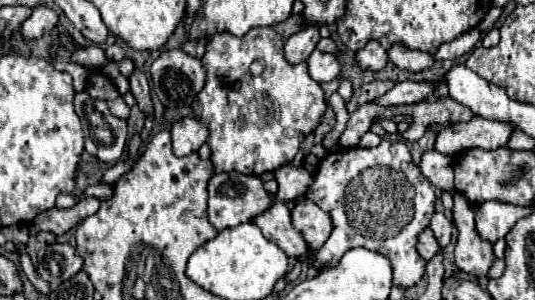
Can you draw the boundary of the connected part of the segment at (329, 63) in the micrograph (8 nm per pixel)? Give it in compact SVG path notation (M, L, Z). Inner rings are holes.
M313 50L311 56L307 58L307 70L315 82L331 82L339 78L341 66L339 66L337 56L325 54L321 50Z

